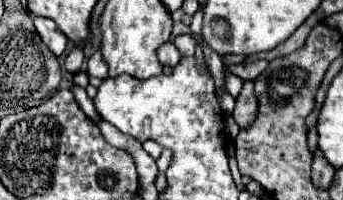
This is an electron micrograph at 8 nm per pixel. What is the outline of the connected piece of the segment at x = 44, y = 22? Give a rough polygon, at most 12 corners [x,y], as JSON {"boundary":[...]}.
{"boundary":[[51,19],[33,21],[43,43],[61,55],[67,37]]}

